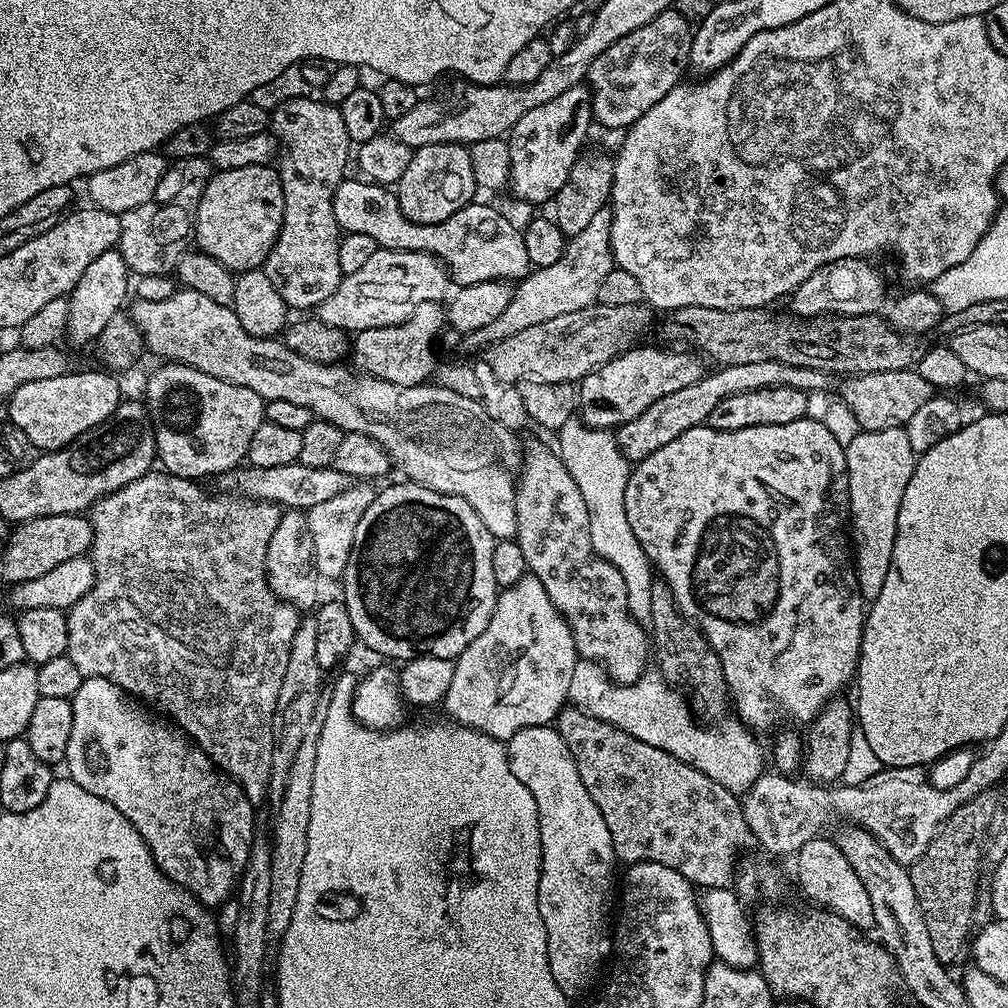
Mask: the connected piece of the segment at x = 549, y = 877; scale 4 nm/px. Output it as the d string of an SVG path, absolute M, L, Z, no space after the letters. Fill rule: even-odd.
M552 724L542 726L526 726L526 730L518 730L506 742L506 766L512 771L512 776L518 778L522 786L526 786L528 795L538 806L538 826L540 827L540 841L542 842L542 866L540 867L540 877L538 878L538 910L542 914L542 922L546 926L546 946L548 947L548 961L550 962L550 974L554 974L554 982L565 990L572 988L584 988L588 984L588 975L603 962L607 961L614 952L614 892L612 896L612 879L616 876L618 861L614 842L610 838L610 830L606 826L606 821L602 819L602 810L594 806L594 798L590 798L590 790L586 790L582 782L582 774L578 774L578 766L574 766L574 758L570 754L570 746L562 738L562 734L556 731Z

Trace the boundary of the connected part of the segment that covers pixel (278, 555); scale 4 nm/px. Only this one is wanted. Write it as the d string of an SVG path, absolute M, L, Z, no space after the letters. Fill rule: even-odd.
M281 511L278 527L274 529L274 535L270 537L270 542L266 546L264 577L267 578L270 590L276 595L277 600L283 600L297 610L305 610L304 608L312 610L317 607L321 599L322 577L316 572L310 542L310 526L303 511Z

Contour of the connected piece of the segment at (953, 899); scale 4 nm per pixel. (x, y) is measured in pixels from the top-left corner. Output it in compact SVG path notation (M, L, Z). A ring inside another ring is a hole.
M989 790L958 806L958 810L946 818L930 846L926 846L924 853L908 868L918 905L925 914L931 945L945 966L952 966L964 950L966 952L974 932L971 919L976 895L982 888L980 859L984 856L988 827L997 812L997 803L997 793Z

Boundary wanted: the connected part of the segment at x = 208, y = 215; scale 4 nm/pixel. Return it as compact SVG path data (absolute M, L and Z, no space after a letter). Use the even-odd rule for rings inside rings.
M272 166L219 170L210 178L194 213L194 244L222 266L239 274L263 265L282 226L282 182Z

